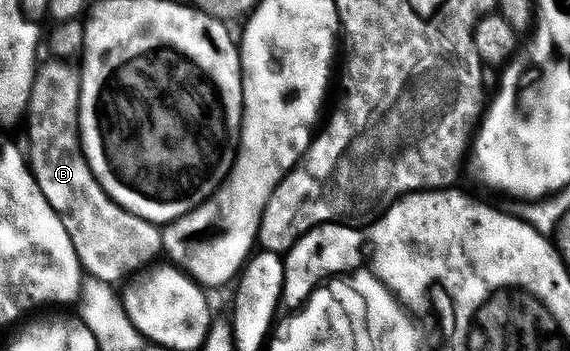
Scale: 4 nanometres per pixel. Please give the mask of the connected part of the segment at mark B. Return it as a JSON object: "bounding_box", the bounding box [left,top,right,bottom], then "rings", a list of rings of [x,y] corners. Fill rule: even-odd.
{"bounding_box":[28,60,163,284],"rings":[[[57,60],[43,65],[34,77],[34,87],[30,97],[28,123],[30,122],[30,154],[28,150],[28,165],[34,174],[44,200],[62,217],[64,228],[76,248],[76,256],[82,263],[83,271],[91,278],[111,284],[122,284],[131,276],[147,269],[155,261],[159,253],[163,253],[162,230],[155,223],[144,220],[122,206],[117,206],[104,192],[94,175],[91,159],[78,158],[79,150],[84,146],[74,146],[74,106],[80,108],[81,77],[73,65]]]}

